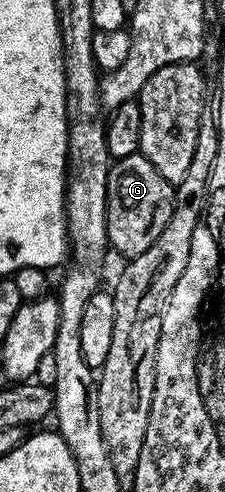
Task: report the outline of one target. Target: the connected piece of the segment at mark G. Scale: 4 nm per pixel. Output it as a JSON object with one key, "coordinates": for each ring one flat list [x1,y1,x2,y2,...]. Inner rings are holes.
{"coordinates":[[135,152,126,157,116,158,109,166,107,175,107,235,112,252,122,253,125,259,143,255,163,227,167,227,167,219,171,219,175,187,141,152]]}

